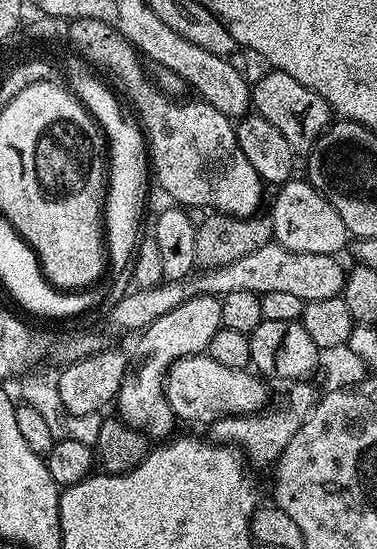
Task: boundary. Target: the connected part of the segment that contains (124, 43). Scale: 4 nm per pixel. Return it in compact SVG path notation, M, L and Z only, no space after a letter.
M78 18L71 21L66 40L76 47L73 49L89 65L97 64L98 67L105 68L110 75L120 76L133 106L136 107L137 114L140 115L138 124L146 137L151 175L155 183L157 180L176 199L173 201L177 205L187 206L189 209L203 208L225 216L255 216L261 211L260 203L264 200L266 184L243 154L236 137L236 124L226 114L222 114L202 99L183 100L163 92L157 86L155 79L149 73L148 76L144 73L144 68L140 65L142 57L133 48L131 42L122 34L118 34L114 26L106 26L106 22L98 22L98 18Z

